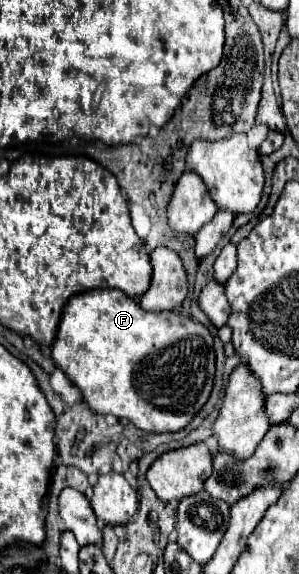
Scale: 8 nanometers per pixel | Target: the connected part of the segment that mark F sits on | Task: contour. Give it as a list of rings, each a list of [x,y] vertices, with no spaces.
[[[94,289],[94,291],[86,291],[82,295],[74,295],[68,305],[64,307],[64,315],[58,327],[58,337],[52,343],[52,359],[56,361],[56,365],[72,379],[72,383],[82,391],[84,401],[90,405],[90,409],[94,409],[94,413],[106,415],[112,413],[122,421],[134,423],[136,427],[140,427],[142,431],[148,433],[168,433],[168,431],[182,431],[204,407],[204,403],[208,401],[212,387],[214,387],[214,371],[216,371],[216,353],[214,353],[214,337],[210,333],[208,327],[204,327],[202,323],[194,321],[192,317],[184,317],[178,311],[160,311],[160,313],[152,313],[152,311],[144,311],[140,307],[140,303],[136,303],[132,297],[128,297],[126,293],[122,293],[120,289]]]

